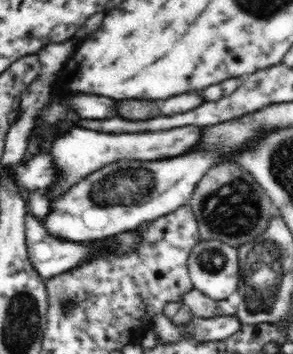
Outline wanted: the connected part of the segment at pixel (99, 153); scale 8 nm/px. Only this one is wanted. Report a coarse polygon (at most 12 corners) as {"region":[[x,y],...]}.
{"region":[[72,127],[46,147],[50,203],[119,160],[156,160],[198,144],[200,128],[104,134]]}

